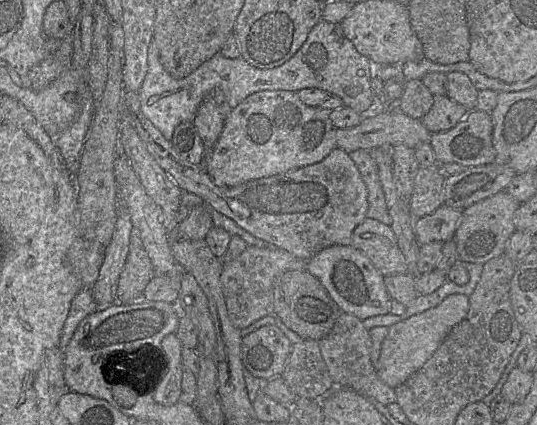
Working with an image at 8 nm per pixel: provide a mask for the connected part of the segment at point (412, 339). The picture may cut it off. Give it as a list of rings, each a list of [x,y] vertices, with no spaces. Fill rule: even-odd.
[[[455,293],[447,296],[437,306],[389,326],[376,369],[381,380],[392,388],[405,382],[430,358],[451,329],[466,317],[468,311],[469,296]]]

